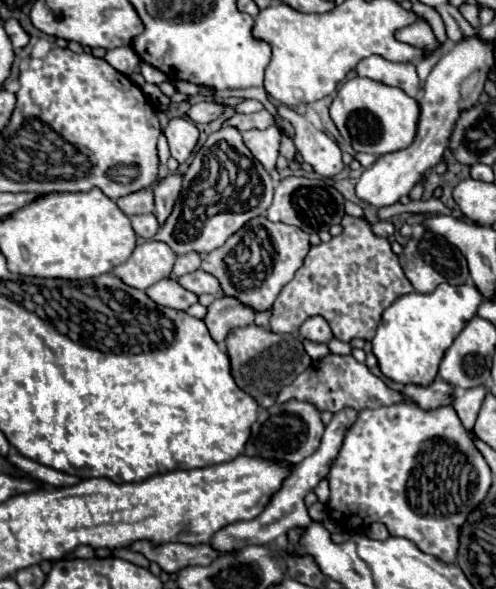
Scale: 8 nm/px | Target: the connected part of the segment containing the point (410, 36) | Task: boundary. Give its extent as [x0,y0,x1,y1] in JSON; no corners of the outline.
[396,18,442,56]

